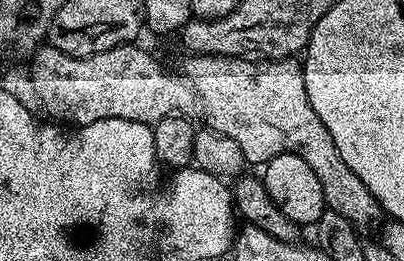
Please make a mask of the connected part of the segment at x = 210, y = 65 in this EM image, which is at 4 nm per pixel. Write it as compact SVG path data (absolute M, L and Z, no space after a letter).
M191 55L186 59L181 73L193 87L201 113L203 109L207 116L206 128L237 139L248 166L262 167L282 153L301 155L301 159L317 171L317 179L321 179L326 208L335 210L337 215L345 215L345 219L360 231L380 224L379 217L382 218L384 212L379 200L353 171L349 171L349 163L341 159L333 135L325 131L325 123L321 123L317 111L313 111L309 103L309 95L305 95L303 66L295 57L273 61Z

